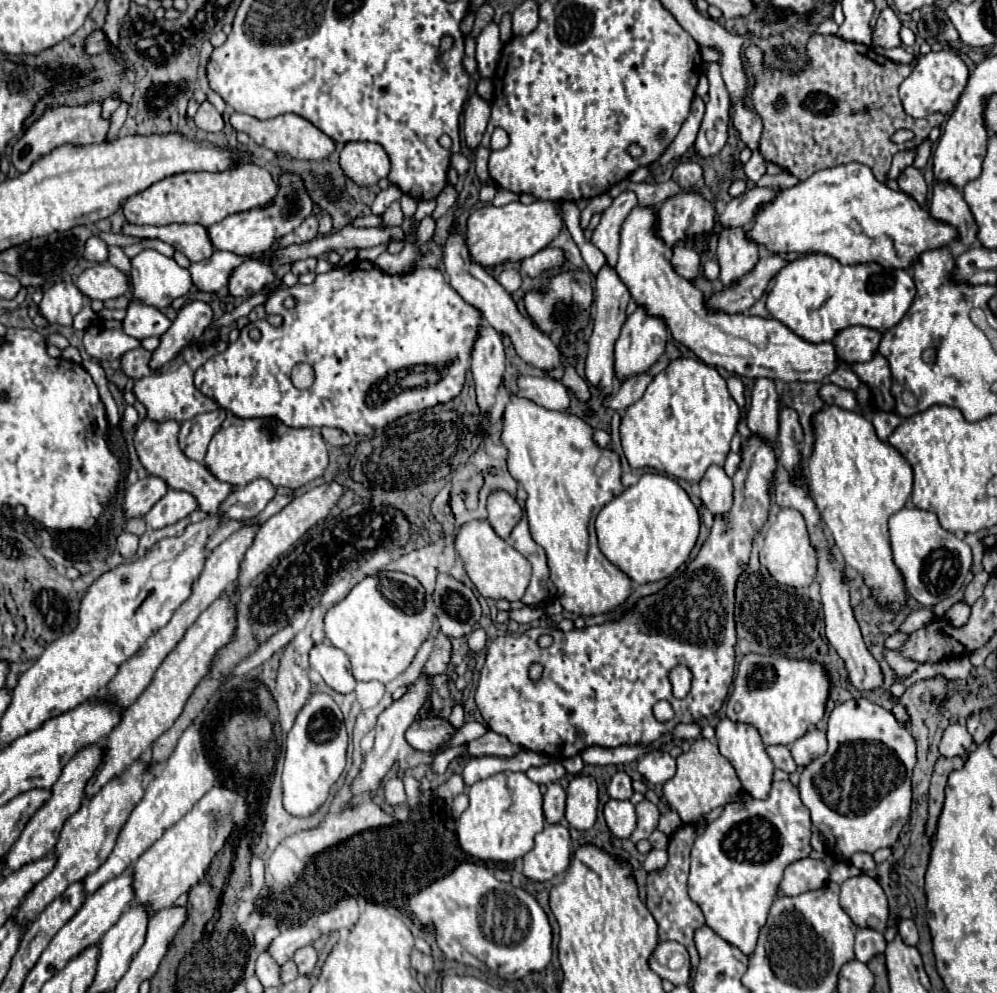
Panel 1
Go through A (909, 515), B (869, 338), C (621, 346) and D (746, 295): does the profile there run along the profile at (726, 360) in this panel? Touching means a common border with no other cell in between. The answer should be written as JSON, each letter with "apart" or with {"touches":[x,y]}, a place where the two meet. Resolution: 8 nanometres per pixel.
{"A":"apart","B":{"touches":[838,354]},"C":{"touches":[655,316]},"D":{"touches":[722,312]}}

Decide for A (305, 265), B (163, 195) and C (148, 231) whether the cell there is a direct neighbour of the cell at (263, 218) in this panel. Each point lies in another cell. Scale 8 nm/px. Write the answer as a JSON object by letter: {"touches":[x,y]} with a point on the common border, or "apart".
{"A":"apart","B":{"touches":[250,209]},"C":{"touches":[209,239]}}

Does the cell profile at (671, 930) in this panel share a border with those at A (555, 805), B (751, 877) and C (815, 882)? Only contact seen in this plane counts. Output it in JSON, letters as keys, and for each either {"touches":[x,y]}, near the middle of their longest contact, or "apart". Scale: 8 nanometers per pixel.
{"A":"apart","B":{"touches":[687,884]},"C":"apart"}

